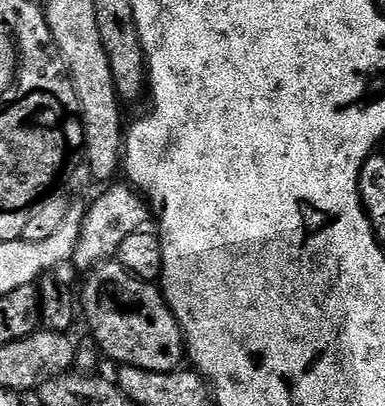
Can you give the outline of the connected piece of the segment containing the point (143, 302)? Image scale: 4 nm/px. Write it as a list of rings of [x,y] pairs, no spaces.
[[[108,260],[106,262],[100,262],[94,270],[90,271],[86,275],[87,278],[83,282],[83,306],[81,302],[81,314],[87,317],[87,326],[91,329],[91,334],[95,337],[95,342],[108,354],[109,357],[115,361],[115,364],[119,366],[132,366],[133,368],[141,368],[142,370],[148,370],[149,372],[169,372],[170,370],[180,369],[185,362],[185,343],[183,341],[183,333],[181,328],[177,324],[177,320],[173,316],[173,312],[167,306],[167,302],[163,299],[163,291],[158,285],[142,282],[140,278],[134,278],[128,270],[125,269],[118,260]]]

